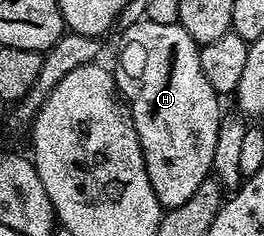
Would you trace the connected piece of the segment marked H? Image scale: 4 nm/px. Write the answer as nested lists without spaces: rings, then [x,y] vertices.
[[[143,18],[140,22],[123,28],[122,34],[124,36],[120,39],[120,52],[116,55],[116,67],[114,66],[116,86],[119,94],[130,104],[132,120],[136,126],[140,144],[144,150],[146,173],[150,177],[150,185],[158,197],[161,208],[171,209],[178,205],[186,205],[186,201],[190,201],[190,197],[194,197],[194,193],[198,190],[198,185],[202,185],[202,181],[209,178],[212,171],[214,149],[218,145],[218,129],[220,128],[222,118],[222,110],[220,111],[220,103],[222,103],[221,96],[217,95],[214,89],[210,89],[210,81],[206,81],[205,75],[202,74],[200,47],[192,40],[190,33],[186,33],[186,29],[180,27],[179,23],[175,23],[174,25],[154,25],[154,21]]]

